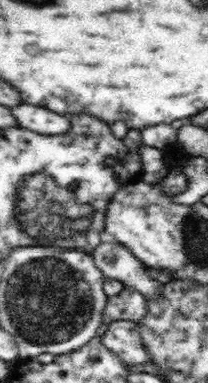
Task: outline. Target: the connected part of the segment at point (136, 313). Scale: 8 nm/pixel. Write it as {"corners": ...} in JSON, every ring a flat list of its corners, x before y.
{"corners":[[124,286,120,294,108,298,108,308,104,318,108,322,117,320,131,320,138,322,146,314,146,298,133,288]]}

